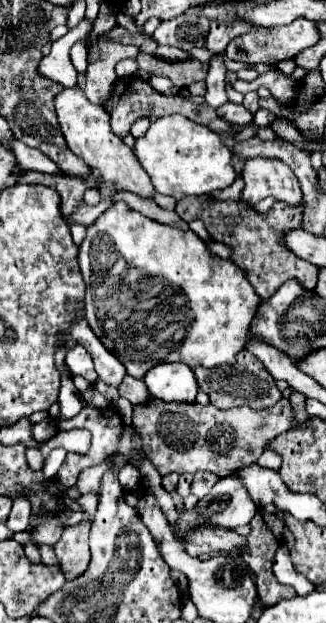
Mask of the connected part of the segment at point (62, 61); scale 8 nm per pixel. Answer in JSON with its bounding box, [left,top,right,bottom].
[37,20,87,88]

